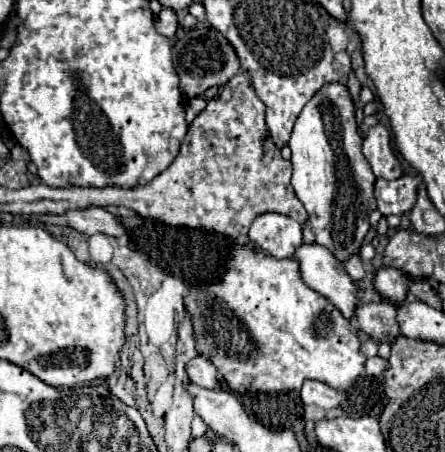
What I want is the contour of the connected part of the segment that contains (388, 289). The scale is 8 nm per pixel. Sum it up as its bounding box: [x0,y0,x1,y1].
[374,266,408,304]

